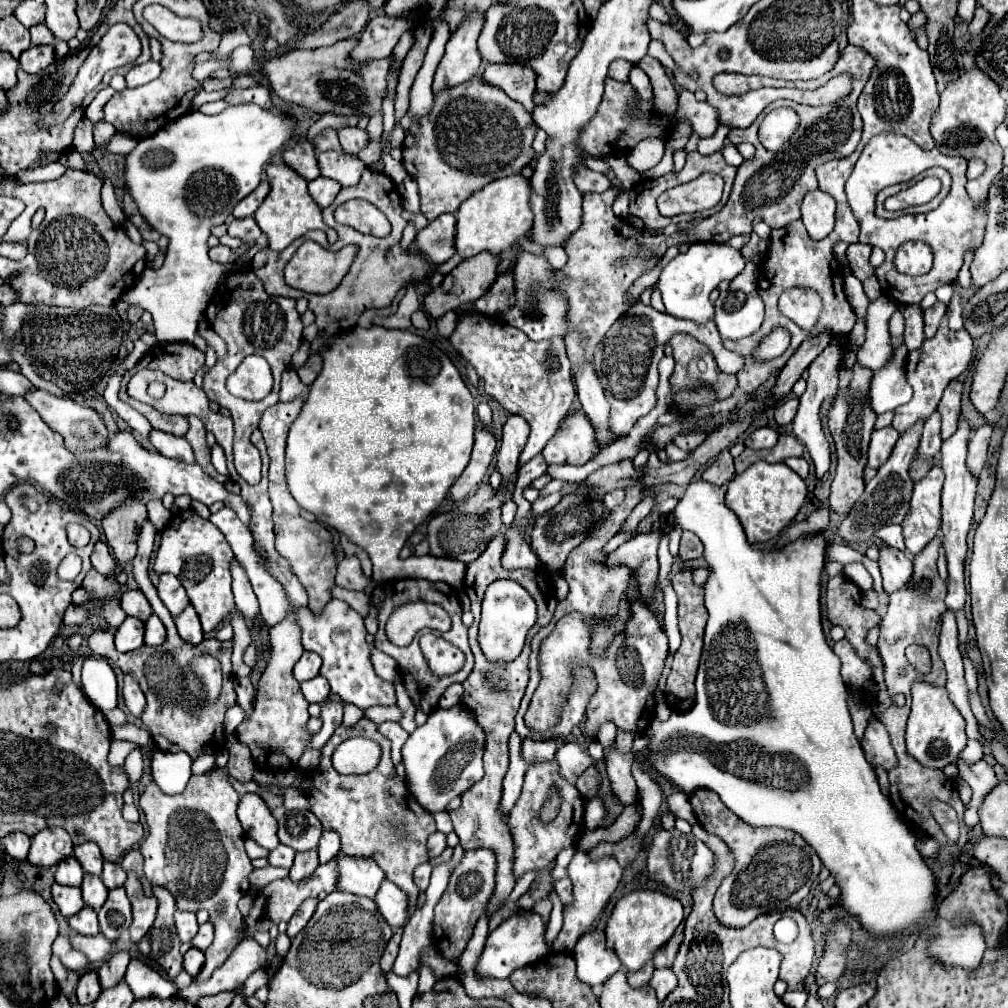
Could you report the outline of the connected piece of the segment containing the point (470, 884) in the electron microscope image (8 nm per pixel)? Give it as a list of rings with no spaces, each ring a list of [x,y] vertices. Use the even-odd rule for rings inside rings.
[[[477,848],[467,850],[461,864],[453,870],[449,886],[435,906],[435,940],[437,948],[443,952],[447,960],[455,960],[465,950],[477,920],[485,916],[489,898],[493,896],[495,890],[495,868],[497,868],[495,852],[487,848]]]

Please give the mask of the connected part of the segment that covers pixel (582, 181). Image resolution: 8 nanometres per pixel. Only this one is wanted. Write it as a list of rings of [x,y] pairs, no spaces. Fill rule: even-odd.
[[[579,166],[577,168],[577,172],[575,172],[575,184],[577,184],[577,188],[583,194],[587,194],[587,192],[605,192],[605,190],[609,190],[613,186],[611,180],[605,174],[593,172],[587,166]]]

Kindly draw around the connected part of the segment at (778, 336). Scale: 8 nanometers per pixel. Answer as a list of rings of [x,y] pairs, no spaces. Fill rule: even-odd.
[[[777,328],[761,342],[755,356],[757,360],[771,360],[775,356],[781,356],[781,352],[785,352],[787,346],[789,346],[789,332],[785,332],[783,328]]]

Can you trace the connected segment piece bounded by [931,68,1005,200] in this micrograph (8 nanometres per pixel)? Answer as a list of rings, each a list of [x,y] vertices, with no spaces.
[[[979,68],[965,72],[957,82],[947,84],[947,88],[941,92],[939,112],[931,122],[931,136],[937,148],[949,156],[961,156],[965,160],[981,158],[987,162],[985,174],[969,184],[967,192],[973,196],[973,200],[983,200],[987,196],[989,184],[1003,170],[1003,148],[995,138],[995,128],[1003,122],[1003,118],[1005,100],[1001,98],[997,84],[993,84],[993,80],[989,80],[989,76],[985,76]]]

